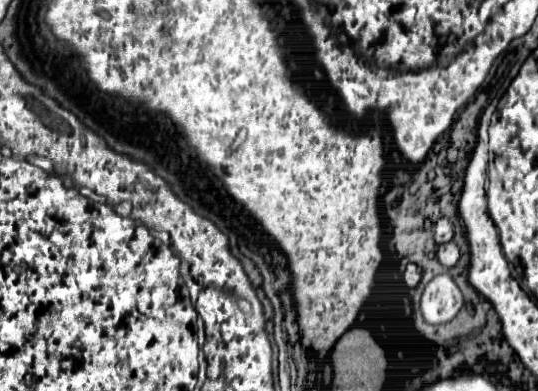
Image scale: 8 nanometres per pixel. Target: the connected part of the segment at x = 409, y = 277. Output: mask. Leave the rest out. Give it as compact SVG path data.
M409 264L407 270L405 270L405 274L403 274L403 282L405 282L405 286L415 288L415 286L419 284L419 280L421 280L421 274L423 274L423 270L421 270L419 266Z

